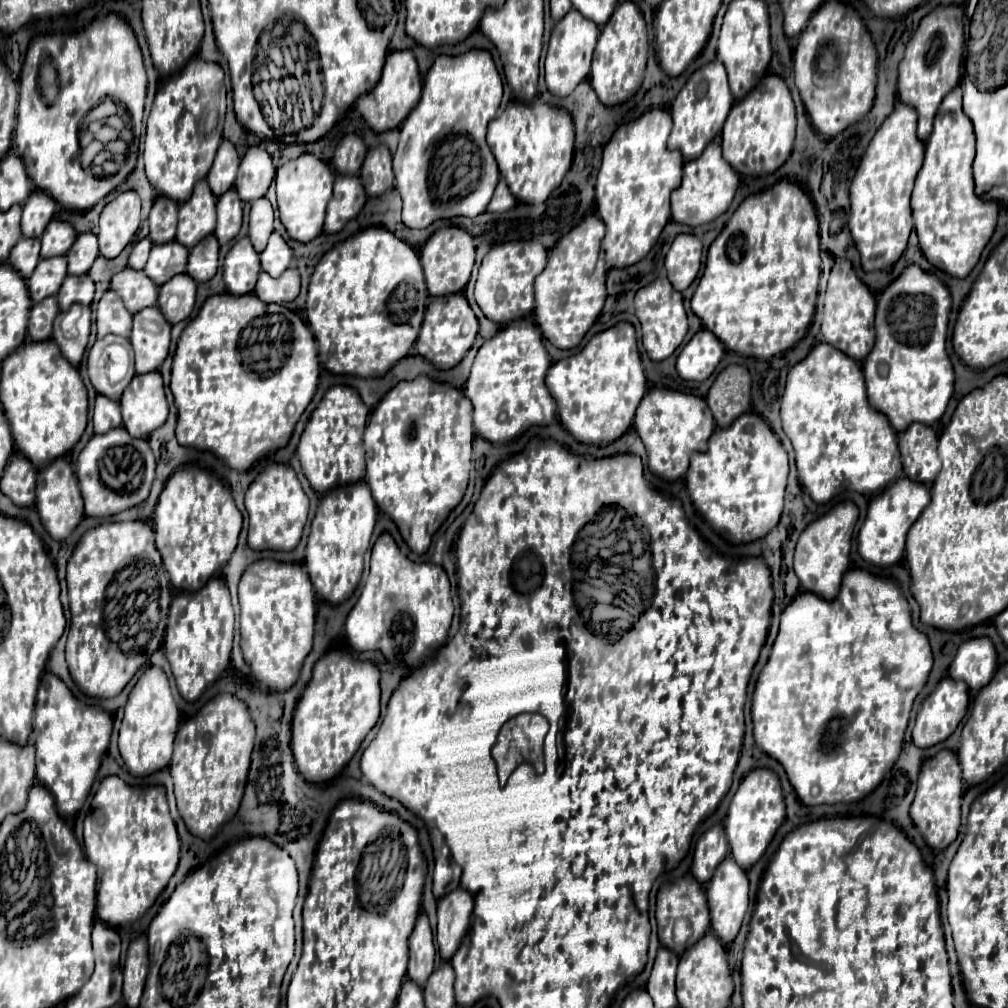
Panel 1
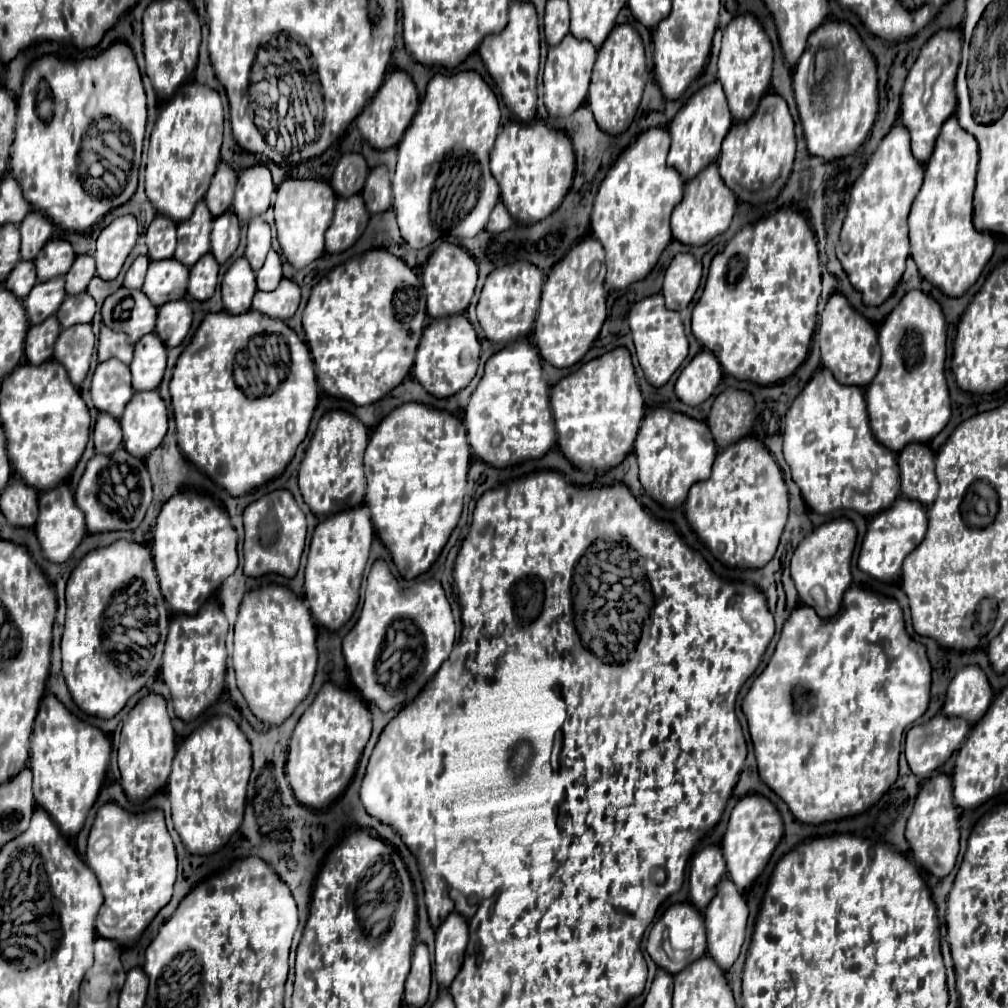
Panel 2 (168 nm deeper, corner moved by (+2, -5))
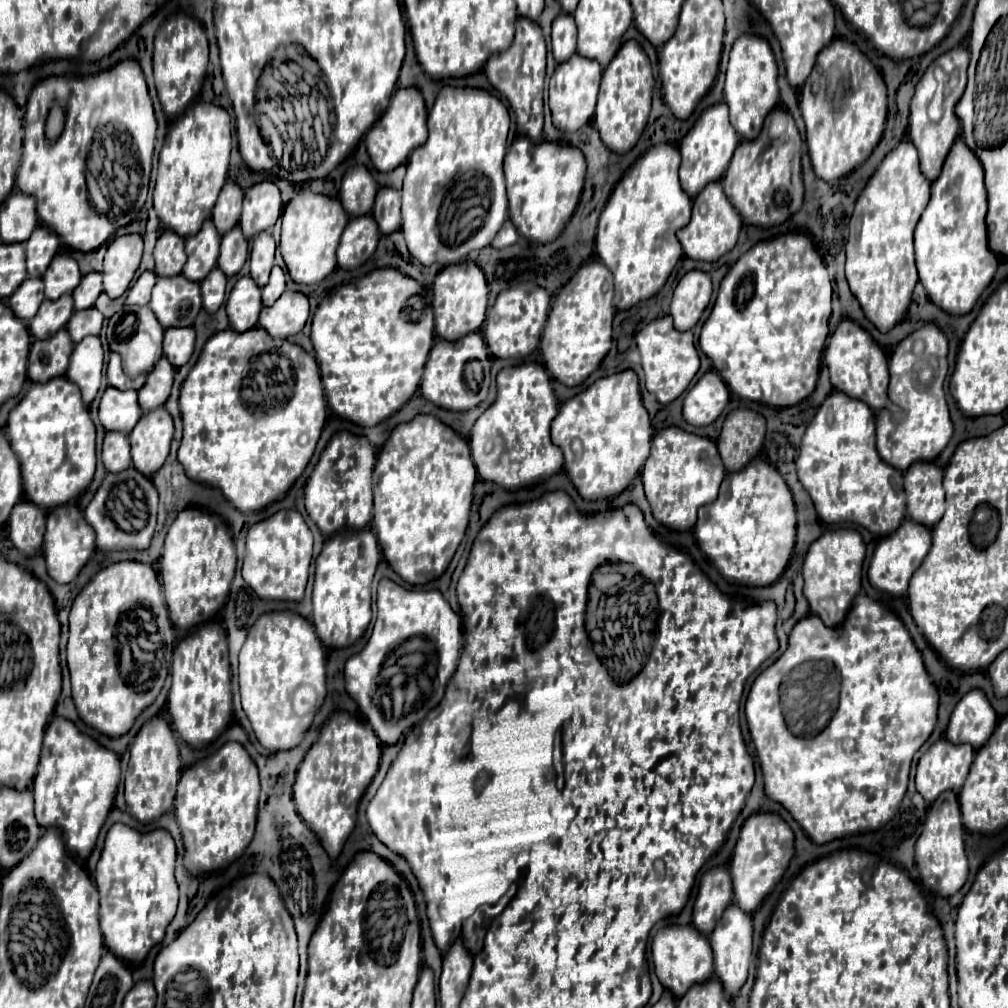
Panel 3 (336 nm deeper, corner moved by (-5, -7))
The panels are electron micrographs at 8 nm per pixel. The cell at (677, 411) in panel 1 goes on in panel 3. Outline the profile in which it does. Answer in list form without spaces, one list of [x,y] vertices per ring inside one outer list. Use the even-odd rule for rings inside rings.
[[[678,427],[662,429],[652,439],[650,457],[642,469],[642,483],[652,515],[672,531],[690,531],[696,525],[696,511],[716,501],[718,487],[726,475],[716,443],[690,435]]]

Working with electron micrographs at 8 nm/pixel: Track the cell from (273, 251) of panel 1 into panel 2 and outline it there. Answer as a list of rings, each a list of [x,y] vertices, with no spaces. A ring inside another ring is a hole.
[[[269,251],[267,259],[265,259],[265,265],[257,271],[257,289],[261,291],[273,291],[279,281],[283,279],[283,273],[281,273],[281,257],[277,255],[277,251]]]

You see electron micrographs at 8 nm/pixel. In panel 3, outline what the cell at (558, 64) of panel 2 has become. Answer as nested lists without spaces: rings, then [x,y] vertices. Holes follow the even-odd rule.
[[[572,55],[566,63],[560,63],[556,67],[550,79],[550,101],[548,101],[552,111],[552,123],[556,129],[564,133],[574,133],[592,119],[600,79],[602,79],[602,67],[594,59],[586,59],[580,55]]]

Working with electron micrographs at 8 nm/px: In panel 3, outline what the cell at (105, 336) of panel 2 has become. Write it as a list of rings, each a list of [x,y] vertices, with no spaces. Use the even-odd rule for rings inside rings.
[[[112,353],[112,355],[110,355],[110,363],[108,363],[106,375],[108,375],[108,383],[110,383],[112,387],[120,389],[120,391],[126,391],[126,389],[138,391],[138,389],[144,385],[144,381],[146,381],[144,375],[142,375],[142,377],[136,377],[136,379],[128,379],[128,377],[124,375],[124,371],[122,371],[122,359],[120,359],[118,353]]]

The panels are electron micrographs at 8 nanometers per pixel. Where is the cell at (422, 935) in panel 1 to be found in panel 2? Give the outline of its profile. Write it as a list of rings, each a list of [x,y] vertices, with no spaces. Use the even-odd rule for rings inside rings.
[[[417,943],[413,949],[411,971],[409,971],[409,977],[405,983],[405,1003],[423,1007],[429,997],[429,985],[431,985],[429,949],[425,943]]]

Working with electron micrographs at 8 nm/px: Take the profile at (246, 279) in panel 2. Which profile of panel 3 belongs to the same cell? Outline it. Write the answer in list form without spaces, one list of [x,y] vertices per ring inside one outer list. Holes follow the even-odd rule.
[[[242,277],[234,285],[234,289],[226,301],[230,329],[234,329],[238,333],[254,329],[258,323],[260,309],[262,309],[260,287],[252,281],[252,277]]]

